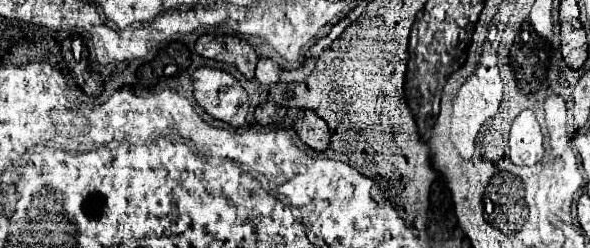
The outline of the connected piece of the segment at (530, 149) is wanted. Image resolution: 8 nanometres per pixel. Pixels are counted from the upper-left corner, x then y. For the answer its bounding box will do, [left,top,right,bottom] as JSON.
[508,110,544,166]

